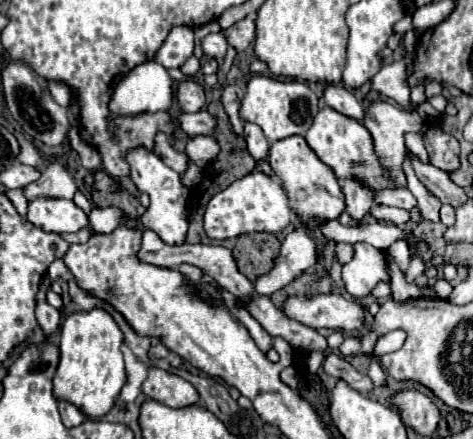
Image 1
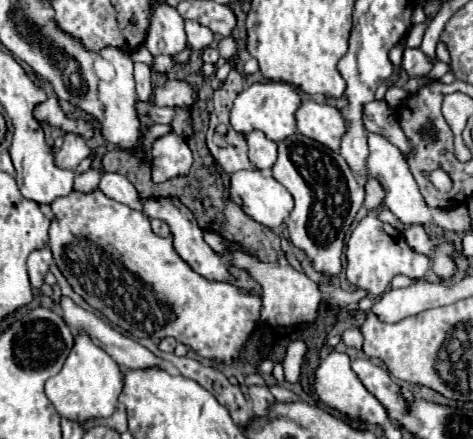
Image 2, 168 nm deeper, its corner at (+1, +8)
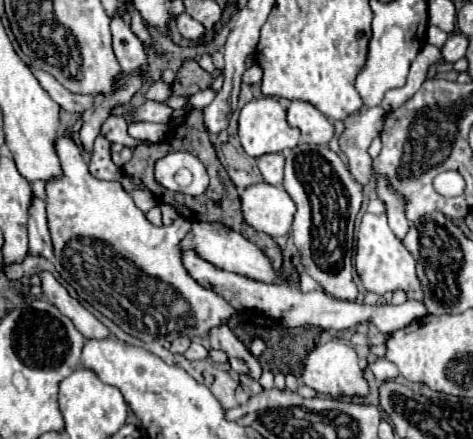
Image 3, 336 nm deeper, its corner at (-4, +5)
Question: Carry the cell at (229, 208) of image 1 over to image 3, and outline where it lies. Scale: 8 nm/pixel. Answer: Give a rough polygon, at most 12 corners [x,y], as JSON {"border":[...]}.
{"border":[[249,185],[245,221],[273,239],[291,229],[295,203],[281,185]]}

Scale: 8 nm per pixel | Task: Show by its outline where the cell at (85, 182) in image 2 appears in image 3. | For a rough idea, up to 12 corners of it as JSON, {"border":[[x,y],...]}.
{"border":[[99,135],[89,159],[97,179],[121,181],[123,173],[111,161],[109,141]]}

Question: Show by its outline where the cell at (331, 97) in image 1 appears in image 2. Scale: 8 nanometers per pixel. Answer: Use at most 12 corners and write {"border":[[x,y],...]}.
{"border":[[384,100],[364,106],[368,132],[384,136],[400,152],[410,154],[410,142]]}

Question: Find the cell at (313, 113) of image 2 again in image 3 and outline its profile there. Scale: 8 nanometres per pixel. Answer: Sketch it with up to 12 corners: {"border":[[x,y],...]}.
{"border":[[285,101],[305,143],[327,145],[333,121],[305,101]]}

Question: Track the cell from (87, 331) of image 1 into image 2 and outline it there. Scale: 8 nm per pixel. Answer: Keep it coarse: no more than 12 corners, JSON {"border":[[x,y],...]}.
{"border":[[84,332],[46,380],[62,418],[108,418],[120,366]]}

